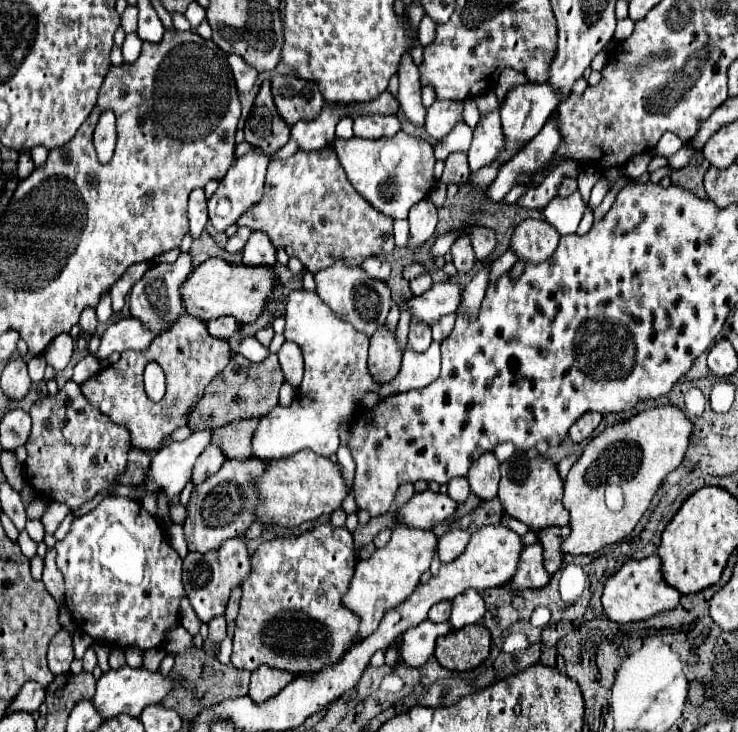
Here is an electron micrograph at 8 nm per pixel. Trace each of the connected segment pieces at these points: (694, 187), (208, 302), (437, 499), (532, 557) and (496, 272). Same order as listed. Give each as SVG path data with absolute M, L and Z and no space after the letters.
M697 154L685 168L675 170L675 172L671 174L671 184L673 184L673 186L679 186L679 188L685 188L685 190L693 192L695 196L707 200L707 194L705 194L705 190L703 190L703 174L705 174L707 170L709 170L707 160L705 160L701 154Z
M207 258L183 282L181 298L187 314L197 316L199 320L207 322L219 316L233 316L241 324L251 324L263 314L265 306L271 302L275 286L277 286L277 274L273 268L233 266L223 258Z
M425 490L421 494L415 494L403 508L399 508L397 518L401 524L407 524L411 528L431 528L453 520L457 508L459 502L455 502L449 494Z
M529 544L523 550L519 572L515 574L515 580L511 580L511 590L543 588L549 582L551 582L551 574L543 566L543 548L539 544Z
M507 250L503 256L499 256L499 258L495 260L495 264L491 266L491 272L489 272L489 286L495 284L497 278L503 276L507 270L511 270L511 266L513 266L515 262L517 262L517 256L515 256L511 250Z

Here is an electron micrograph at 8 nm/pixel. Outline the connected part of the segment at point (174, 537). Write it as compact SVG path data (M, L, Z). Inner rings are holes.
M171 524L167 530L167 538L169 538L171 548L175 548L175 552L179 552L181 558L185 558L189 554L185 534L183 534L183 524Z

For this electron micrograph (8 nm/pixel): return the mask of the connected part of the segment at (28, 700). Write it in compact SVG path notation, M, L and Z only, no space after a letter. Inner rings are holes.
M27 682L27 684L21 688L21 692L17 694L11 710L13 710L13 712L23 710L23 712L33 714L33 712L39 710L39 706L41 706L43 702L45 702L45 688L43 688L41 684L37 684L37 682Z

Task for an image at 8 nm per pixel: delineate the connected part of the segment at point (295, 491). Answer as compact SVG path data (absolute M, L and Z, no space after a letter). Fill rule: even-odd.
M299 452L283 460L271 460L255 484L263 500L257 508L257 520L269 522L271 526L299 526L321 514L331 514L341 508L341 502L349 494L341 466L329 458L315 456L313 452Z

